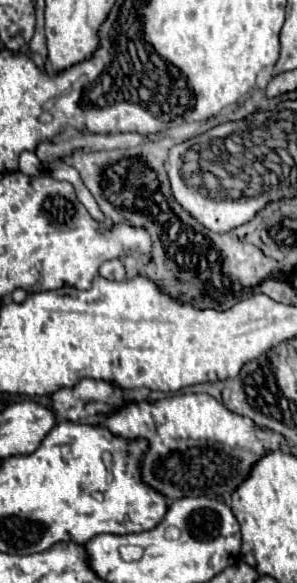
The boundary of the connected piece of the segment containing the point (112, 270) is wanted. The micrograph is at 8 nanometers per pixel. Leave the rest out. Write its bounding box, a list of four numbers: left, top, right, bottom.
[99,258,125,280]

